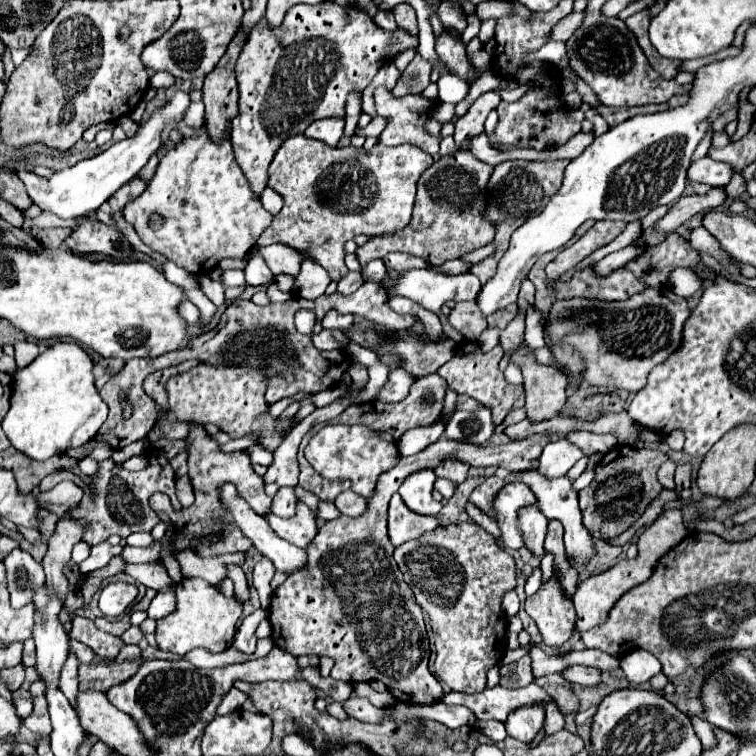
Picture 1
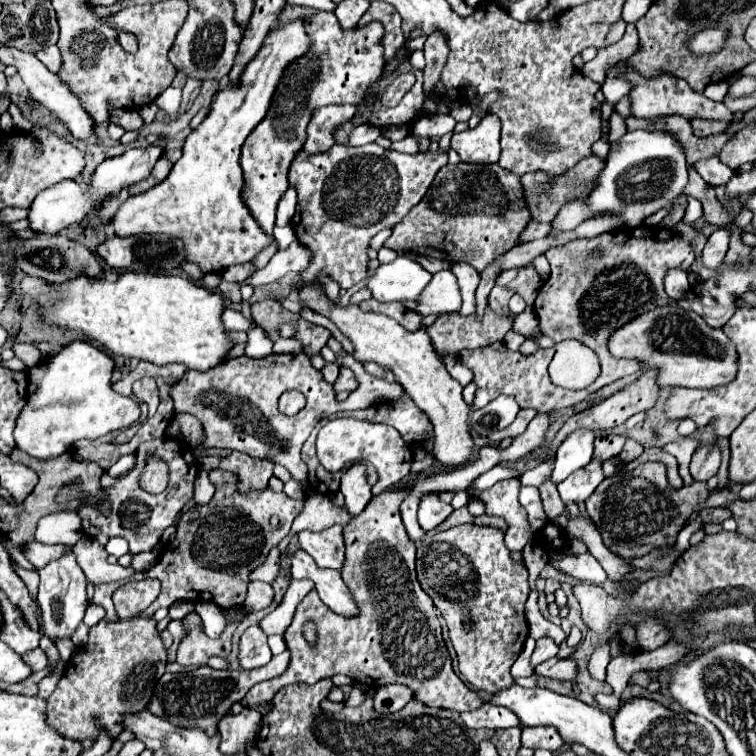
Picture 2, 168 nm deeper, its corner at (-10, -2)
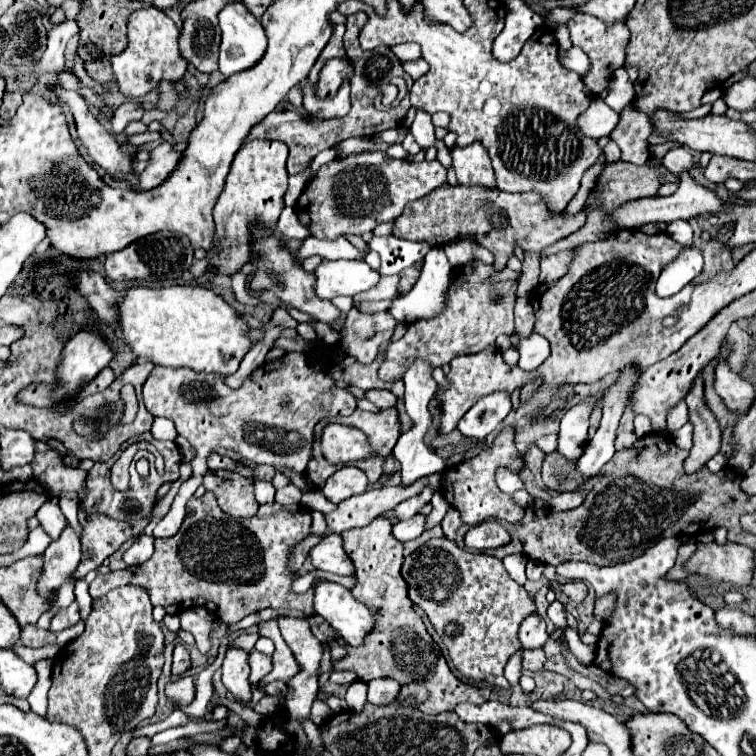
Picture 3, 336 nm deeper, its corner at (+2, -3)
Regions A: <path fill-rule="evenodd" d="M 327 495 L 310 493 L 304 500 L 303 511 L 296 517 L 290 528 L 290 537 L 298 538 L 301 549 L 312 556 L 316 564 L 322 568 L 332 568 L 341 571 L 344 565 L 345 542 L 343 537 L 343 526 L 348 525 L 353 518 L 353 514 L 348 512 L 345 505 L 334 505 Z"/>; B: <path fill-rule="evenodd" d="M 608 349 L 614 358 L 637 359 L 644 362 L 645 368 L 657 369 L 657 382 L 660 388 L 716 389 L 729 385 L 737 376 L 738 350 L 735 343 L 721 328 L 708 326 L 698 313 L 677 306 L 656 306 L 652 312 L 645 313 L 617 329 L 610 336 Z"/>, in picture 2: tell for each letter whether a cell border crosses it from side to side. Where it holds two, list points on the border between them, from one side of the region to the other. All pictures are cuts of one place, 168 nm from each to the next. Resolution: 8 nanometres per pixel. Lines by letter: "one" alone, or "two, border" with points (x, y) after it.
A: two, border (343, 525), (333, 524), (319, 531), (302, 530), (297, 536)
B: one

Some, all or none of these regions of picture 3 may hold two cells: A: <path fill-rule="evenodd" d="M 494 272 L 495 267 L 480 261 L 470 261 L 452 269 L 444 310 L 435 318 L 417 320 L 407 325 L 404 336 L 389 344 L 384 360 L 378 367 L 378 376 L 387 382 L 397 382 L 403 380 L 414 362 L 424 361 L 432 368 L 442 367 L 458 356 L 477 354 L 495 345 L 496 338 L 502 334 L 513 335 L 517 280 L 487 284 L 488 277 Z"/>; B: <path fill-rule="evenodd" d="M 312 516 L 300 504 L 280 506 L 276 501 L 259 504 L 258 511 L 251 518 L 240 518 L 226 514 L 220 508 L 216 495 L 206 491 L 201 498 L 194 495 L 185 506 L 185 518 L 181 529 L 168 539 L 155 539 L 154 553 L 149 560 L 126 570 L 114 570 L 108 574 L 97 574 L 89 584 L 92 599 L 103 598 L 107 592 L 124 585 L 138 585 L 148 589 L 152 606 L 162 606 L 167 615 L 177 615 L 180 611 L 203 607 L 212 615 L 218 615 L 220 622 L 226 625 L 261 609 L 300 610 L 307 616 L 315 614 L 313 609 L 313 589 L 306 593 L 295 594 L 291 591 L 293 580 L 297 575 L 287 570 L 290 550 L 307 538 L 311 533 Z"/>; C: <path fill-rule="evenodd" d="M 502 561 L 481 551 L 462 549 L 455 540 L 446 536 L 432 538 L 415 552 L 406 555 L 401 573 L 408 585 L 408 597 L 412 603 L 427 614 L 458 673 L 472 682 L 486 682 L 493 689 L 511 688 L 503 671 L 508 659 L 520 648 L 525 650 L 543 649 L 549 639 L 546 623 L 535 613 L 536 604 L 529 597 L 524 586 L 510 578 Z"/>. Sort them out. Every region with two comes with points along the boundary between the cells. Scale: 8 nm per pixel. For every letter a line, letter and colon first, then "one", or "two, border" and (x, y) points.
A: one
B: one
C: two, border (534, 613), (530, 613), (519, 624), (517, 637), (521, 647)

